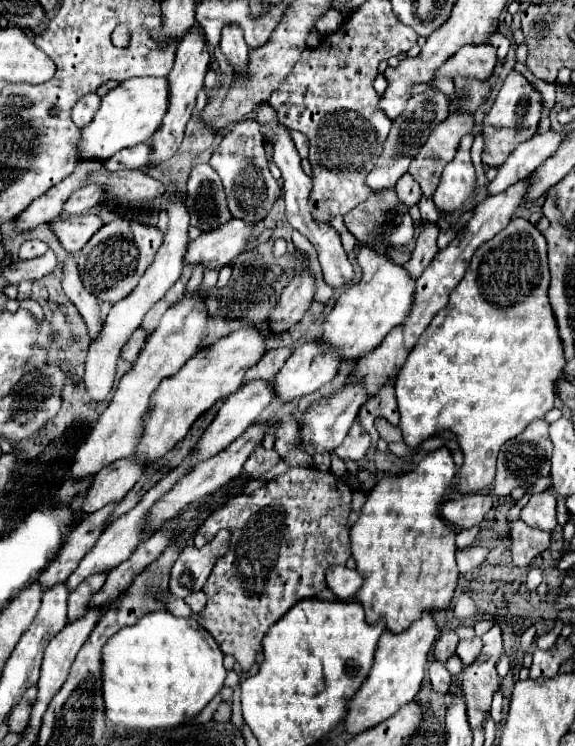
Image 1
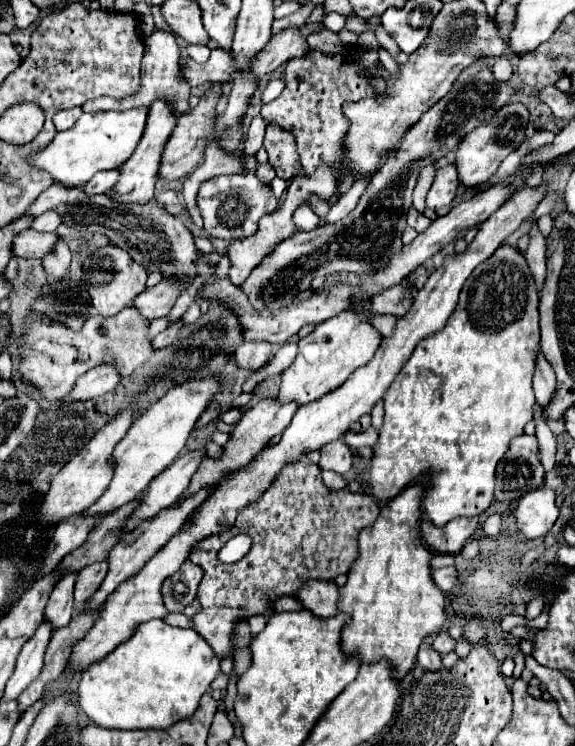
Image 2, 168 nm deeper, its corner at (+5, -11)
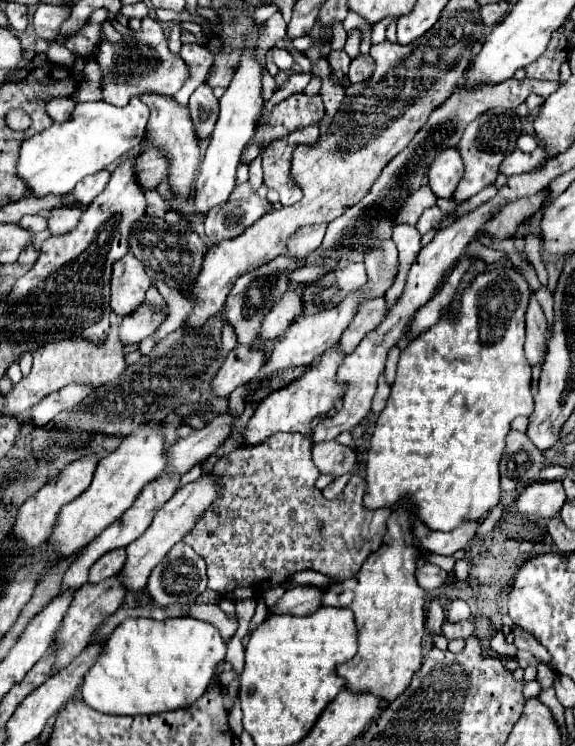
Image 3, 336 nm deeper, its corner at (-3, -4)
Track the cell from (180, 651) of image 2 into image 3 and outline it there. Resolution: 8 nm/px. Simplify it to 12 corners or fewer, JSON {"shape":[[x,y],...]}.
{"shape":[[199,619],[123,621],[85,673],[85,705],[193,705],[227,645]]}

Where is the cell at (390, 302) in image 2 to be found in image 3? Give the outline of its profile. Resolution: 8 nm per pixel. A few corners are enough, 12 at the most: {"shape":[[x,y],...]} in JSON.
{"shape":[[385,297],[367,301],[339,341],[351,353],[383,321]]}

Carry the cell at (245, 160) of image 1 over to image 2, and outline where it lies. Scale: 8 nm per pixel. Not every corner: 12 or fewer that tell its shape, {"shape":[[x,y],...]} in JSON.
{"shape":[[245,174],[219,176],[199,188],[197,206],[209,238],[257,232],[277,208],[271,186]]}

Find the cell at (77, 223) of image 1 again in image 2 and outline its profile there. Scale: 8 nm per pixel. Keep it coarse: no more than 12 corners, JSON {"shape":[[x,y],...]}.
{"shape":[[55,232],[17,234],[13,254],[19,258],[43,258],[55,246]]}

